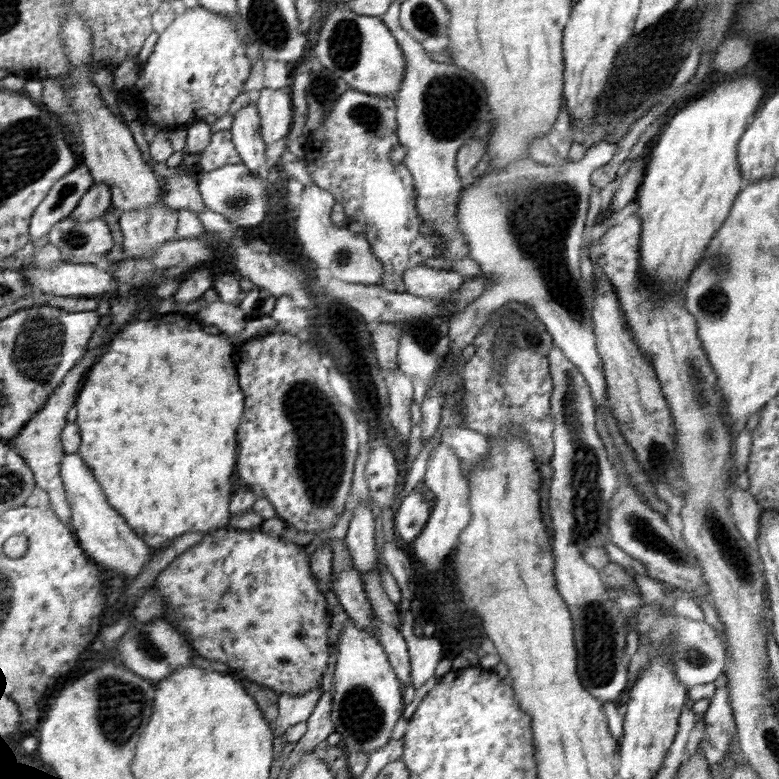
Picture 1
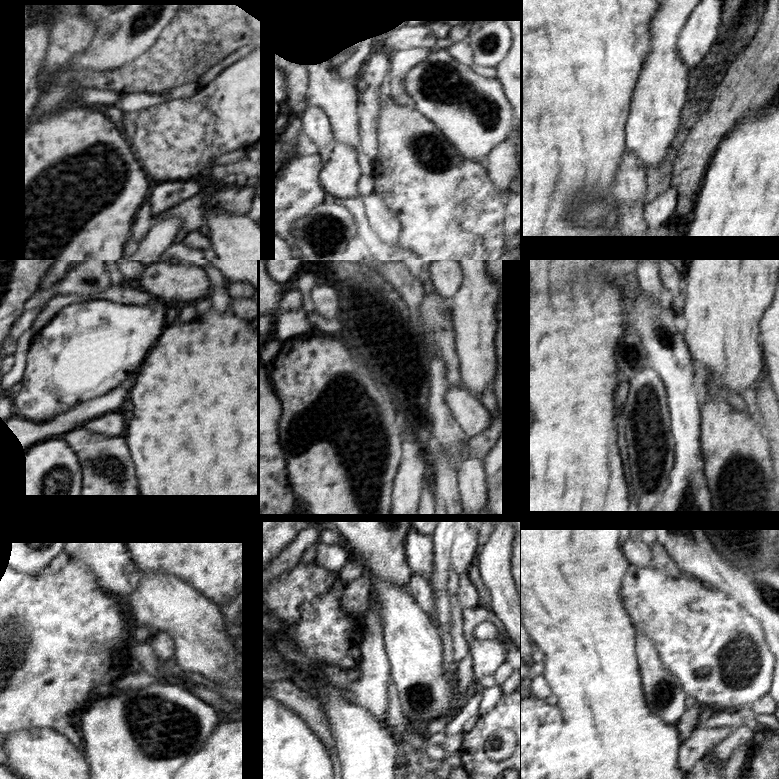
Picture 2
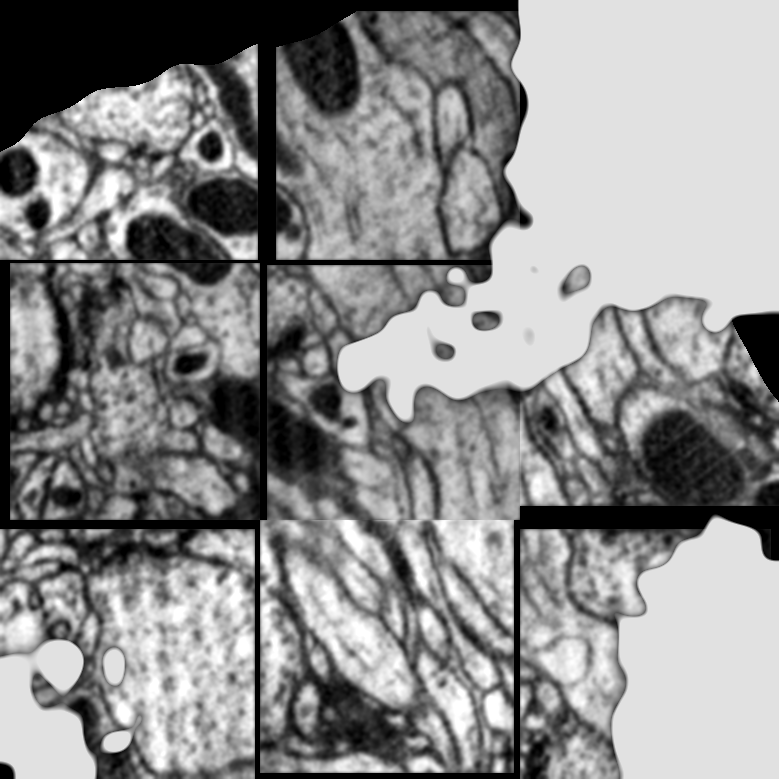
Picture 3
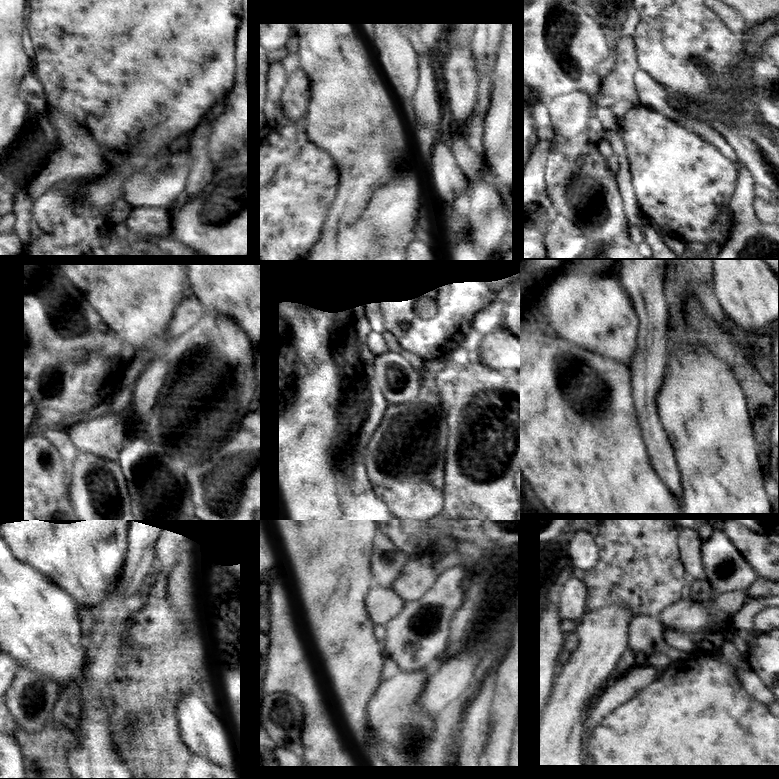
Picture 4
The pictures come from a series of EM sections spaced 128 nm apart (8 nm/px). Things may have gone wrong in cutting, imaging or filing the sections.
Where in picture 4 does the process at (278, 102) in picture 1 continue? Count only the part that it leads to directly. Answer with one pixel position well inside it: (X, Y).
(564, 242)

